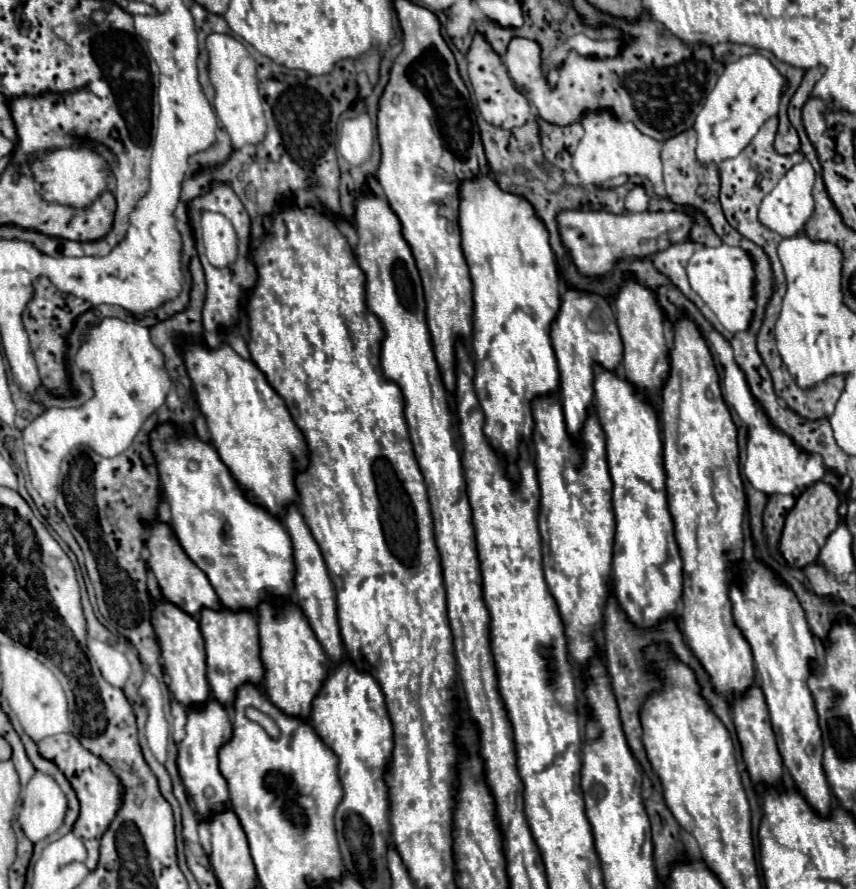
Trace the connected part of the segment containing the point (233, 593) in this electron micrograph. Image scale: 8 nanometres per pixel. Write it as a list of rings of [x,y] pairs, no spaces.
[[[160,425],[160,429],[152,431],[152,453],[156,453],[156,467],[160,469],[164,499],[170,503],[170,525],[188,557],[210,579],[216,595],[220,597],[220,603],[228,609],[256,611],[258,603],[268,601],[268,597],[290,597],[294,581],[294,559],[288,531],[276,515],[246,497],[230,469],[222,463],[214,445],[202,441],[192,431],[184,429],[184,433],[176,433],[172,425]]]

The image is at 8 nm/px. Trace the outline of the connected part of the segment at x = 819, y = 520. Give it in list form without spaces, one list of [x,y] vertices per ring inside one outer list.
[[[818,481],[816,485],[810,485],[796,501],[796,505],[792,507],[792,511],[788,513],[786,517],[786,525],[784,525],[784,531],[782,531],[782,539],[780,539],[780,551],[784,555],[784,559],[802,569],[804,565],[808,563],[814,563],[820,549],[824,547],[828,535],[838,527],[840,523],[840,515],[838,515],[838,505],[840,505],[840,499],[838,499],[838,493],[832,485],[824,483],[824,481]]]

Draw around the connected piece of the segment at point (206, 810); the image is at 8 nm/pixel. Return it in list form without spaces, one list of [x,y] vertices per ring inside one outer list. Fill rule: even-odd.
[[[208,699],[204,709],[190,709],[186,723],[186,737],[178,745],[178,769],[188,795],[194,801],[196,815],[208,821],[212,813],[224,811],[228,805],[228,787],[218,767],[218,749],[232,737],[230,711],[216,699]]]

